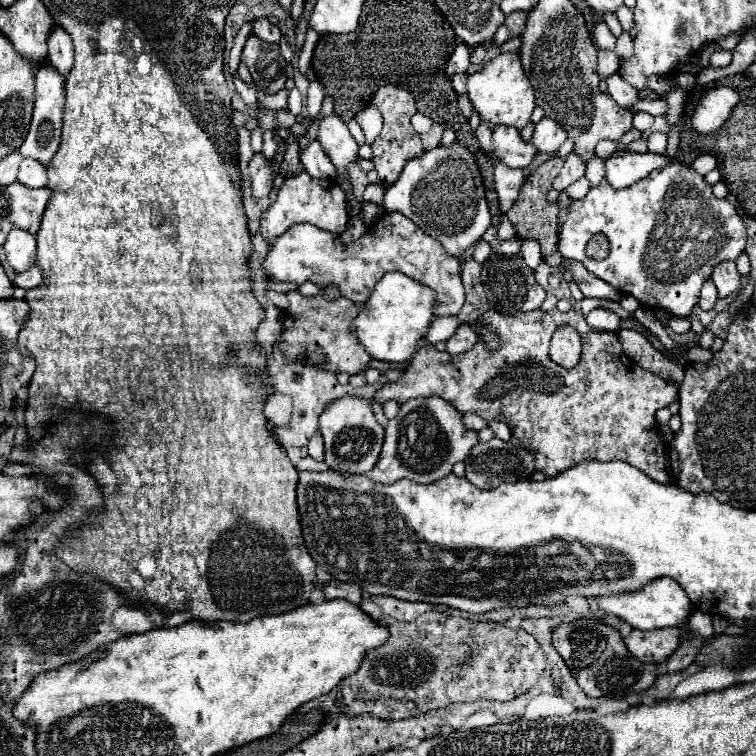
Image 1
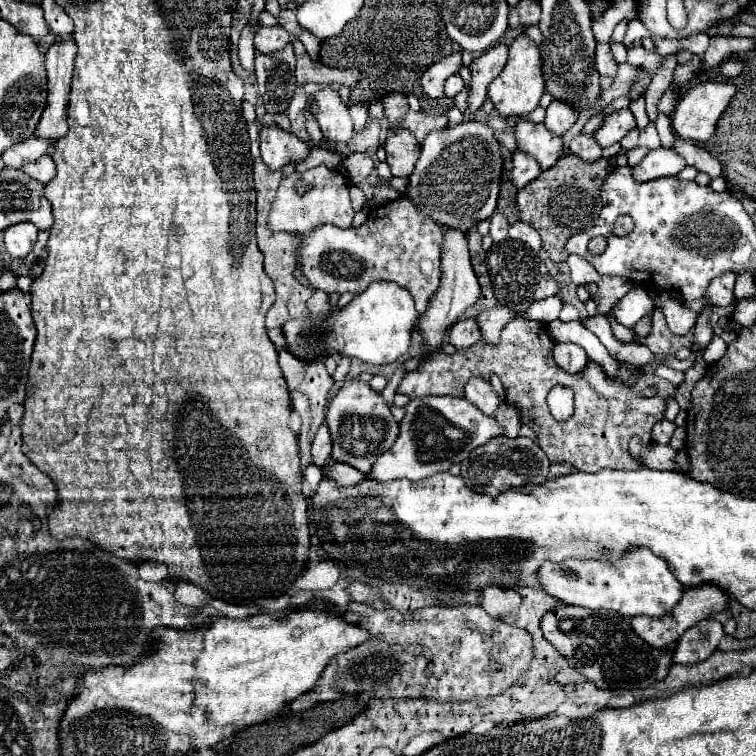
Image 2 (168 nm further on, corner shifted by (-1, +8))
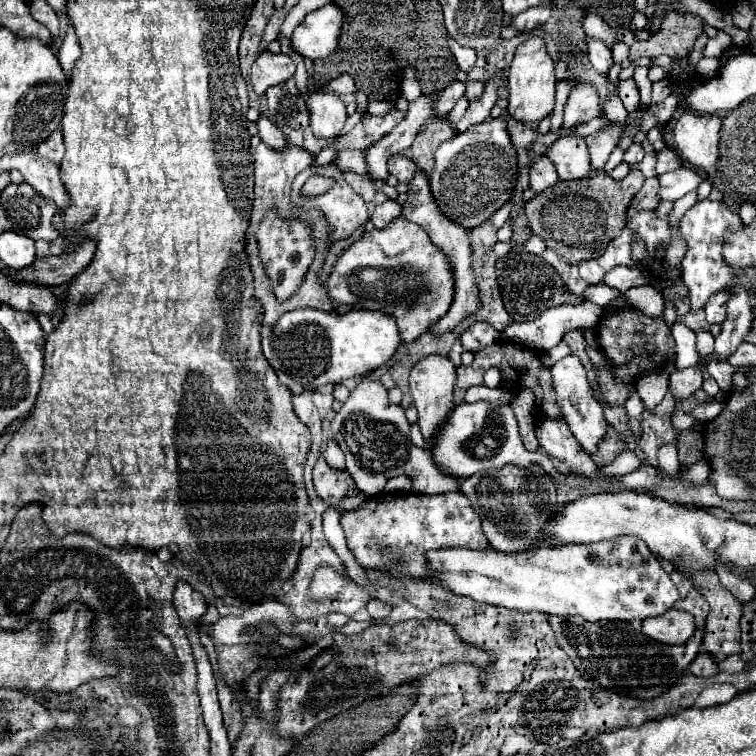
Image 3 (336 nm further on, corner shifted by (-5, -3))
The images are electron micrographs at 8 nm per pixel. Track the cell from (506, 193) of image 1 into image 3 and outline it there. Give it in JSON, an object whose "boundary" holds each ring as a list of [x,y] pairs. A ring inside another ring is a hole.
{"boundary":[[[540,157],[532,167],[530,167],[530,189],[534,193],[542,193],[544,189],[552,187],[558,183],[556,169],[548,157]]]}

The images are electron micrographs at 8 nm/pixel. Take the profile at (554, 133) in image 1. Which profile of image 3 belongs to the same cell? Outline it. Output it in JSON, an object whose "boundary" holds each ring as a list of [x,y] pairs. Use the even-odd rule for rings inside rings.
{"boundary":[[[578,83],[568,97],[568,103],[564,105],[564,117],[562,117],[562,129],[576,127],[582,123],[588,123],[590,119],[600,115],[600,101],[598,93],[592,85]]]}

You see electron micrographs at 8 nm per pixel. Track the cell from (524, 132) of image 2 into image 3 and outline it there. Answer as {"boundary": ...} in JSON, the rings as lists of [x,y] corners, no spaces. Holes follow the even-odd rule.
{"boundary":[[[562,137],[546,149],[546,157],[554,163],[560,179],[590,177],[588,149],[582,137]]]}

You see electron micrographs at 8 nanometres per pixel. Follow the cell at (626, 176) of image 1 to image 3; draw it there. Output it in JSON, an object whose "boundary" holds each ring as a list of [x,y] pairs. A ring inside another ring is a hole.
{"boundary":[[[678,167],[676,171],[658,175],[658,181],[660,181],[660,189],[658,189],[660,201],[666,201],[666,199],[676,201],[682,195],[686,195],[688,191],[694,191],[700,185],[702,177],[686,167]]]}

